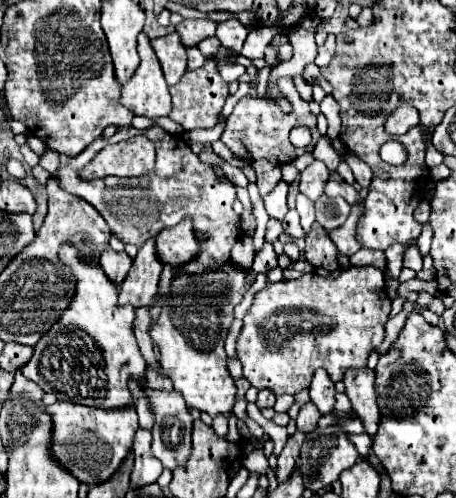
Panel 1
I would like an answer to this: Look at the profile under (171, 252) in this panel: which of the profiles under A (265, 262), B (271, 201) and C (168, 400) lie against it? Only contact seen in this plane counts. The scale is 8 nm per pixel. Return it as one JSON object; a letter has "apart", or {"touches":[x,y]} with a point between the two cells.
{"A":"apart","B":"apart","C":"apart"}

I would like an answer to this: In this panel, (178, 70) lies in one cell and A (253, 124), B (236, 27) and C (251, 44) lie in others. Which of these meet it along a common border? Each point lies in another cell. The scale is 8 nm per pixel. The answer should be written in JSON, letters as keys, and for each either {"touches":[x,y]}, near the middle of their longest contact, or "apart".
{"A":"apart","B":"apart","C":"apart"}

